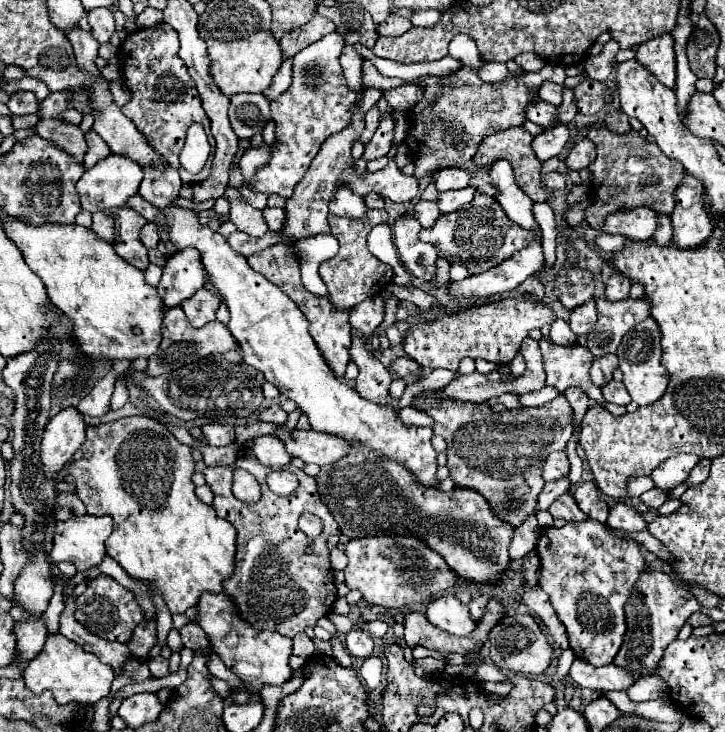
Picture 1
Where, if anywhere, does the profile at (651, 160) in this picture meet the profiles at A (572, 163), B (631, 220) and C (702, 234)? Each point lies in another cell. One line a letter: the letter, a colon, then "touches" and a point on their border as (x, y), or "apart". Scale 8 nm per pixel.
A: touches (595, 150)
B: touches (626, 208)
C: touches (674, 194)

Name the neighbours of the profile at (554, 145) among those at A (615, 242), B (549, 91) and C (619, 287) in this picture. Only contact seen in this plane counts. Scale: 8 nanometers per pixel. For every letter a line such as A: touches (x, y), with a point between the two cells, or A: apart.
A: apart
B: apart
C: apart

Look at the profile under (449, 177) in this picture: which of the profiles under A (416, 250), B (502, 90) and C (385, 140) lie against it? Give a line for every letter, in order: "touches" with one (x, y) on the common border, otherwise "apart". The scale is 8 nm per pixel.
A: apart
B: touches (448, 168)
C: apart

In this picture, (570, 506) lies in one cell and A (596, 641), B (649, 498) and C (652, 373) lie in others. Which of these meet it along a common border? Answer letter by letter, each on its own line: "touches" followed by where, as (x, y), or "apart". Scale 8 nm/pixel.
A: touches (577, 521)
B: apart
C: apart

